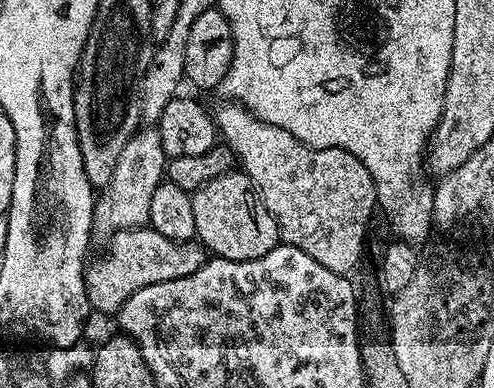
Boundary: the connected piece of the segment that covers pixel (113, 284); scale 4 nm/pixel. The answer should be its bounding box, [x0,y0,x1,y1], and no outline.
[85,226,207,314]

